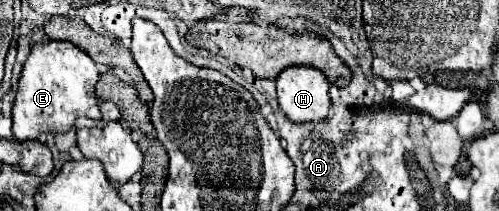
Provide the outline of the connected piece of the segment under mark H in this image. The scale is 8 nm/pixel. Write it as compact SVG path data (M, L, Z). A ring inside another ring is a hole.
M290 65L276 77L278 105L294 123L320 121L328 117L328 79L310 65Z

